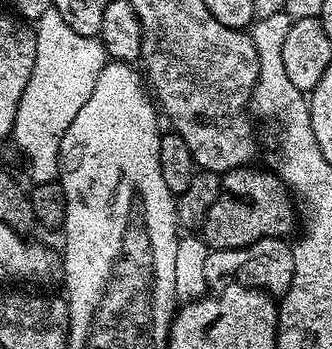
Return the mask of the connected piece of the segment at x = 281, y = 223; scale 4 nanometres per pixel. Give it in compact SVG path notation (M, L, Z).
M254 166L238 167L232 171L224 171L219 185L219 196L213 205L209 205L209 213L205 213L205 221L201 228L201 238L207 242L211 251L225 249L241 249L253 245L262 239L282 239L290 236L290 231L297 227L297 203L286 183L279 179L274 170L254 171Z

